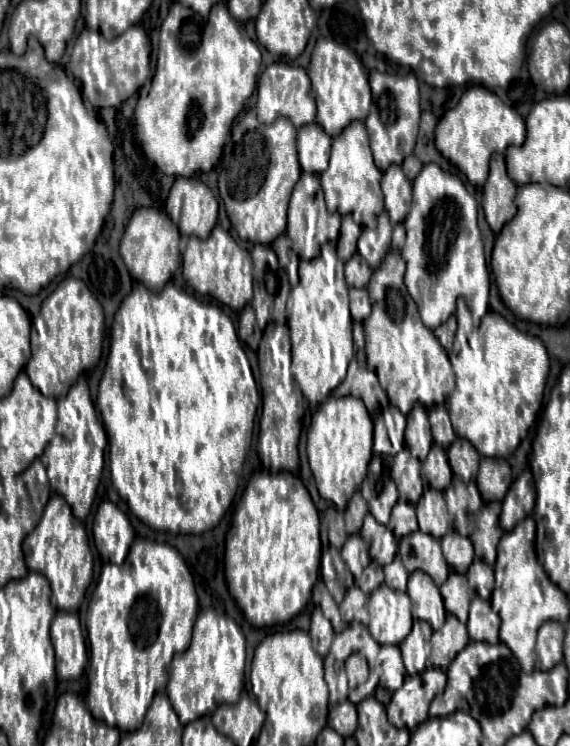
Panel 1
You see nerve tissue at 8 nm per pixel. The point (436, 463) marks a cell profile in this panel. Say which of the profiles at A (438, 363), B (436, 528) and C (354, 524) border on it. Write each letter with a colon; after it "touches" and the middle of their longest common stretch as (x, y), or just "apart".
A: apart
B: touches (435, 489)
C: apart

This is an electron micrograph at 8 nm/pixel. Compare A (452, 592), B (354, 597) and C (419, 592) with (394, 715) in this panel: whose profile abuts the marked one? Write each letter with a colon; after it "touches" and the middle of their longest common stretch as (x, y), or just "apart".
A: apart
B: apart
C: apart

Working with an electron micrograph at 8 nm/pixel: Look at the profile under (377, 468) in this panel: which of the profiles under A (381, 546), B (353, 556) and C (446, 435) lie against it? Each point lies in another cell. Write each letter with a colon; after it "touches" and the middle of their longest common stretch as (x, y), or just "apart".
A: touches (376, 519)
B: apart
C: apart

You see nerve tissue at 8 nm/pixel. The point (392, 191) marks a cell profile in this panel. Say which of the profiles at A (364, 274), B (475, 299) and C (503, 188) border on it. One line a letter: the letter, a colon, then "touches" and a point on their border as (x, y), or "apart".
A: apart
B: touches (410, 203)
C: apart

